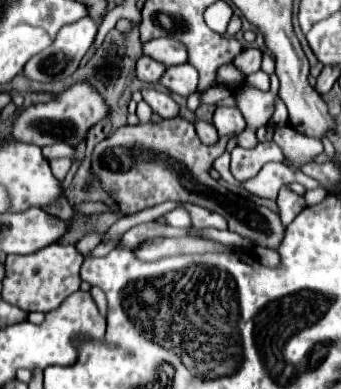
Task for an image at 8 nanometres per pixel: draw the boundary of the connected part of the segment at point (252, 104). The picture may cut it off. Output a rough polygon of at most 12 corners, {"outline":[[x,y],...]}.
{"outline":[[274,73],[267,93],[243,83],[237,91],[247,127],[237,145],[257,145],[255,131],[269,123],[280,87]]}

